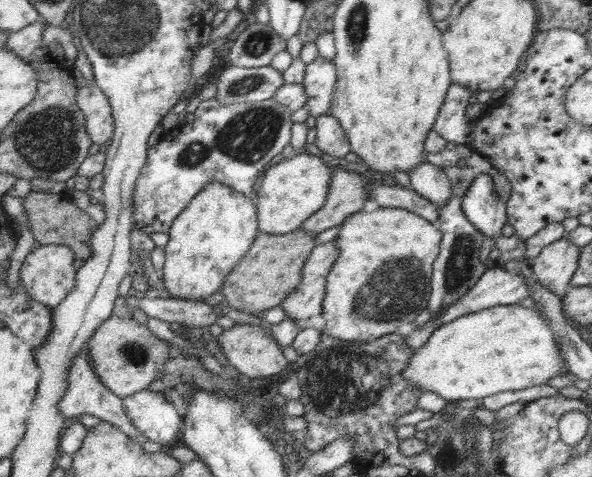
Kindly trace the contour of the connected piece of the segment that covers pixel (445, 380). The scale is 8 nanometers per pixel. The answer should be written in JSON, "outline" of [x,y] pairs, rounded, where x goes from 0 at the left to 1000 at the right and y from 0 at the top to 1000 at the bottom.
{"outline":[[[856,637],[785,658],[736,688],[725,715],[701,732],[677,786],[716,822],[736,822],[757,843],[787,847],[801,834],[922,805],[946,776],[958,780],[954,755],[916,656]]]}

